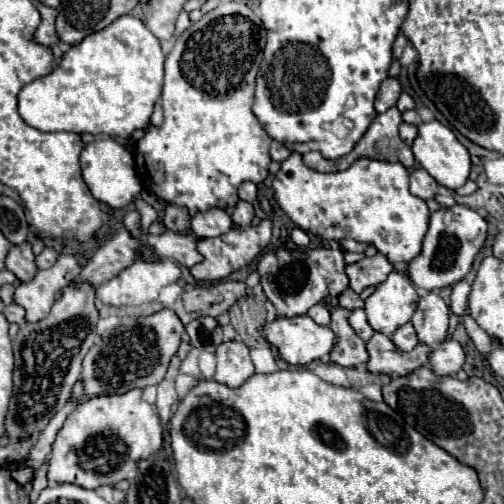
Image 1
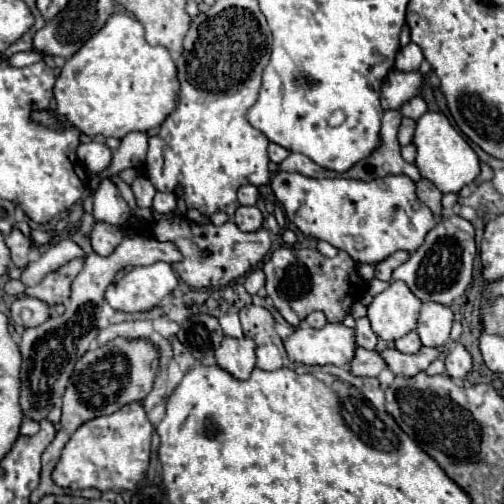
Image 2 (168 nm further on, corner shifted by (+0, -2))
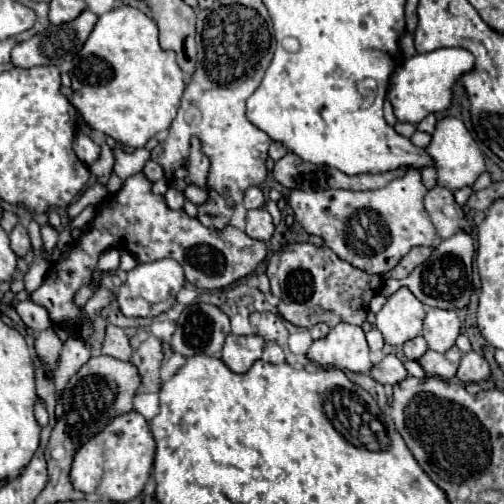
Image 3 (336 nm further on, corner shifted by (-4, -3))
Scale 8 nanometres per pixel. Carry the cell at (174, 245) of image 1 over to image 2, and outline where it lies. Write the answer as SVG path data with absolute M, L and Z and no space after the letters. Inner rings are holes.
M124 237L122 243L114 249L112 255L100 257L98 253L86 255L84 269L78 273L78 277L72 283L72 295L70 303L66 305L64 315L52 315L46 323L40 327L30 327L24 331L20 341L20 353L22 353L22 391L20 391L20 405L24 411L24 417L42 421L50 407L64 395L66 383L72 375L74 363L90 349L90 343L98 335L96 317L104 303L104 291L108 283L112 283L116 271L126 267L140 267L140 265L152 265L156 261L176 263L182 255L172 243L160 243L150 237Z

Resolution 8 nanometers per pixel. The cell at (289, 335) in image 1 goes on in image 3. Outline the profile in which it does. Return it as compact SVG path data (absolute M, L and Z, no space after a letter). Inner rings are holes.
M338 324L328 332L328 336L314 340L308 348L306 356L320 366L334 366L340 370L352 372L368 372L372 362L368 358L366 336L360 326L354 324Z

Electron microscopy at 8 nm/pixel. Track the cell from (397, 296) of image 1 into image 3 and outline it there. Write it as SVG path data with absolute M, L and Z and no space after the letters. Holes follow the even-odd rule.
M400 288L388 296L386 304L376 314L376 328L388 344L402 346L422 332L424 310L424 304L408 288Z

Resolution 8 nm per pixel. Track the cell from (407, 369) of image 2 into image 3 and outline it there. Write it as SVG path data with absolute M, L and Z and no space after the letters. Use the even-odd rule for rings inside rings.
M452 346L448 352L434 352L428 350L422 358L416 360L428 376L440 376L440 378L454 378L458 362L460 362L460 350Z

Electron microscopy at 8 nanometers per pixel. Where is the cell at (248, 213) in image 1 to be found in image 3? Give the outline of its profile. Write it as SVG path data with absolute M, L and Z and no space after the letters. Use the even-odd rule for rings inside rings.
M266 208L248 210L248 214L246 214L246 234L250 238L270 240L272 232L274 232L274 224L272 224L272 218L270 218Z

